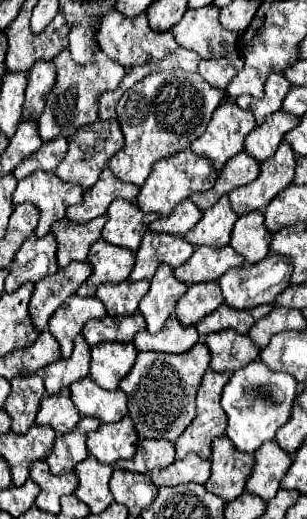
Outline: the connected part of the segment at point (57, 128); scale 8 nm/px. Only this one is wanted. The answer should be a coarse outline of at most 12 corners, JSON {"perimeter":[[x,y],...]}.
{"perimeter":[[96,49],[80,65],[54,57],[56,85],[38,119],[40,137],[70,137],[98,119],[98,97],[124,67]]}

